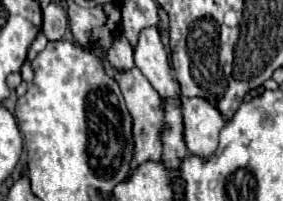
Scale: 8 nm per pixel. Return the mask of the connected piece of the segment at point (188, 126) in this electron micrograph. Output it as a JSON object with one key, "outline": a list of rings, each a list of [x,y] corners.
{"outline":[[[183,98],[183,140],[189,154],[207,160],[217,150],[219,132],[225,126],[223,116],[207,100]]]}

